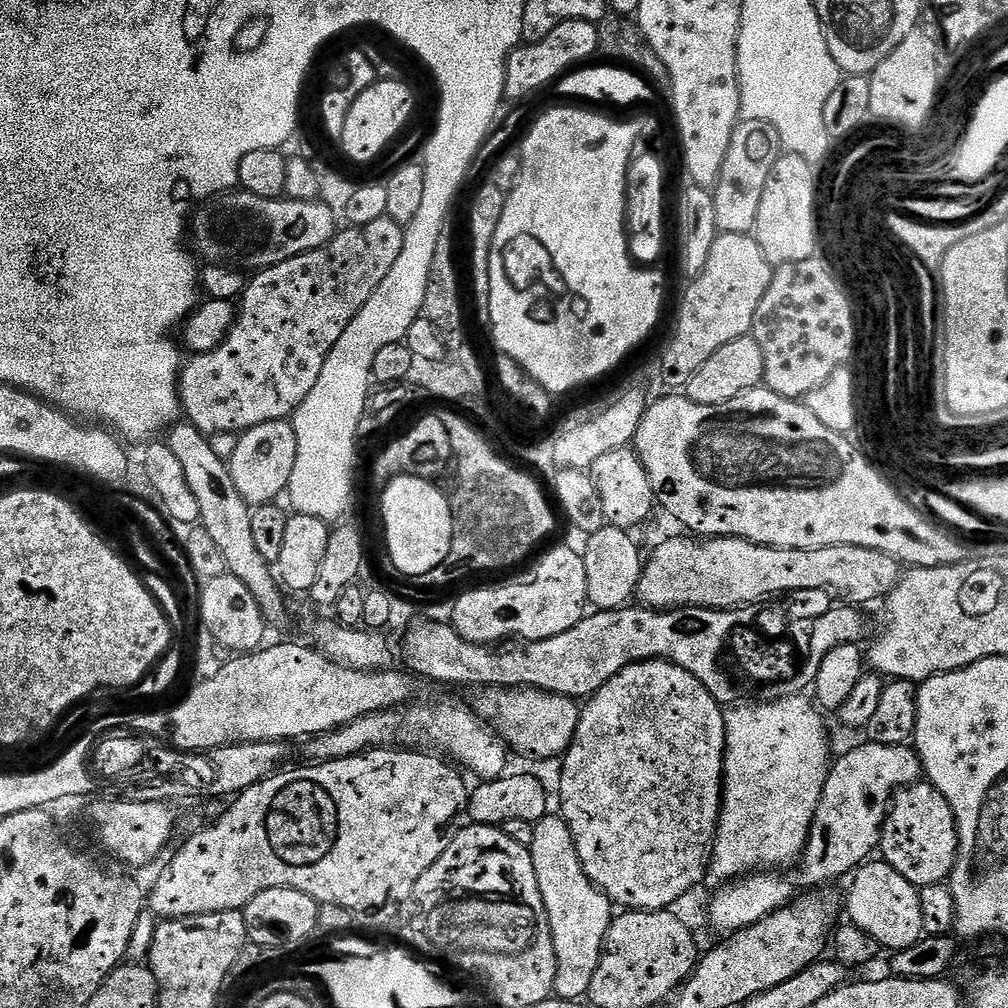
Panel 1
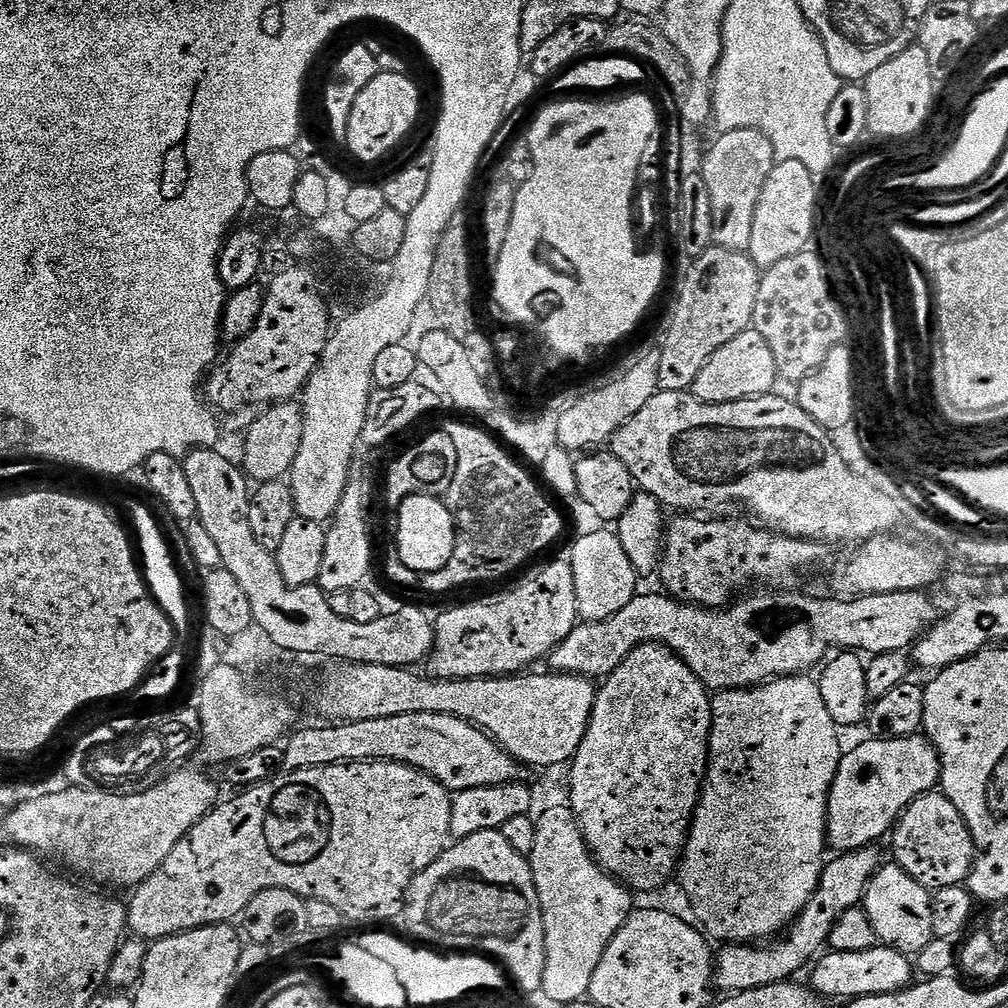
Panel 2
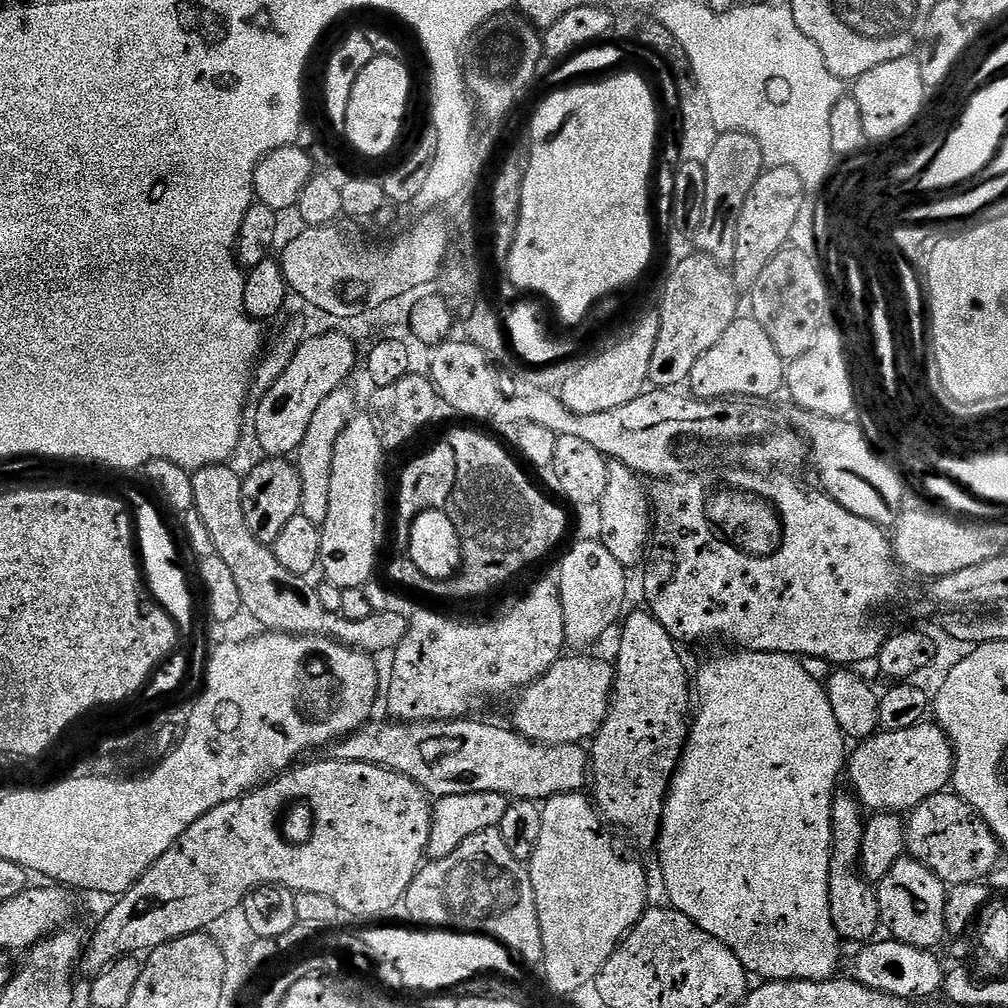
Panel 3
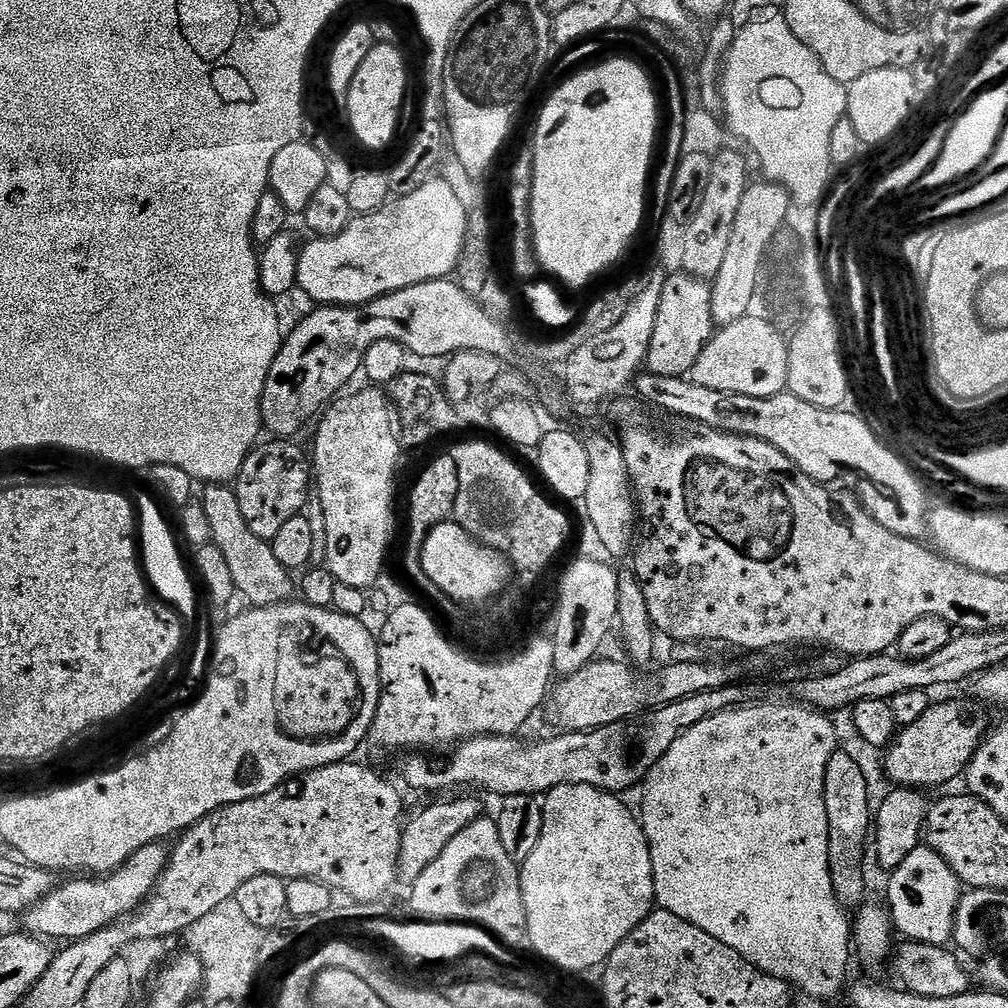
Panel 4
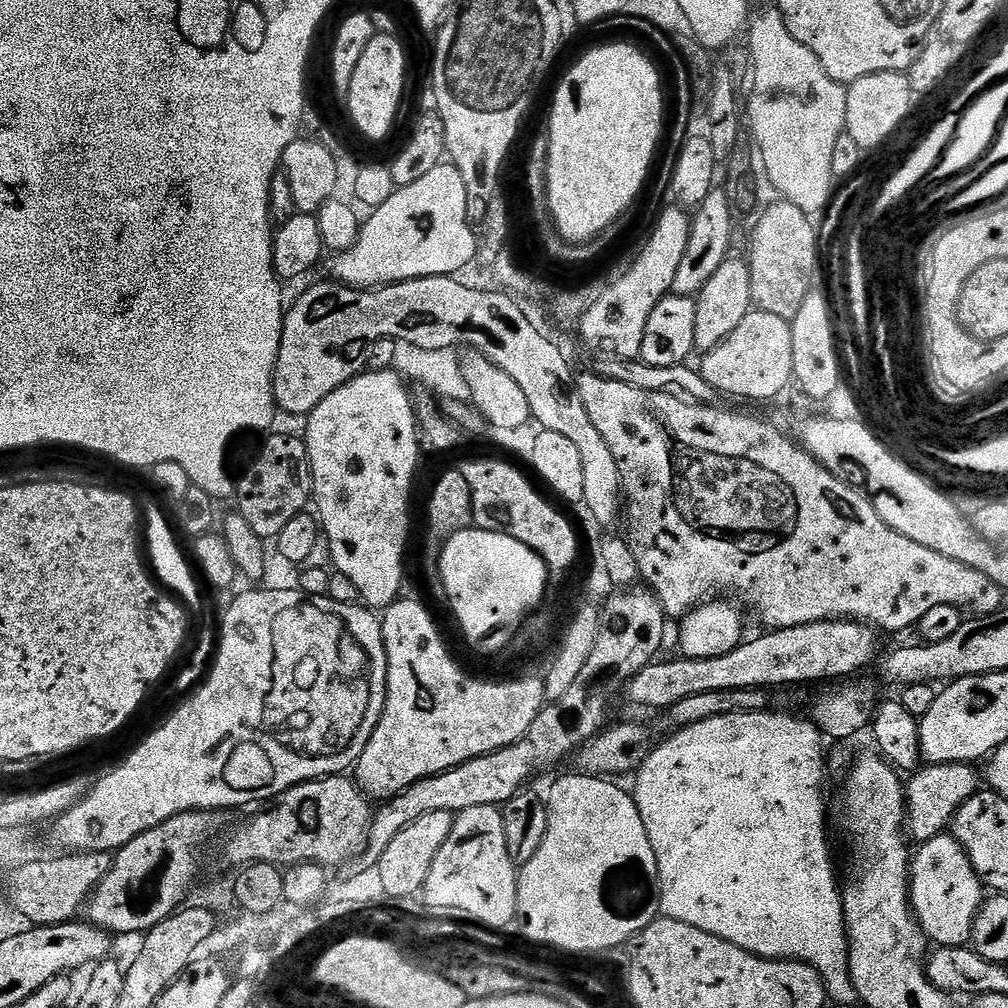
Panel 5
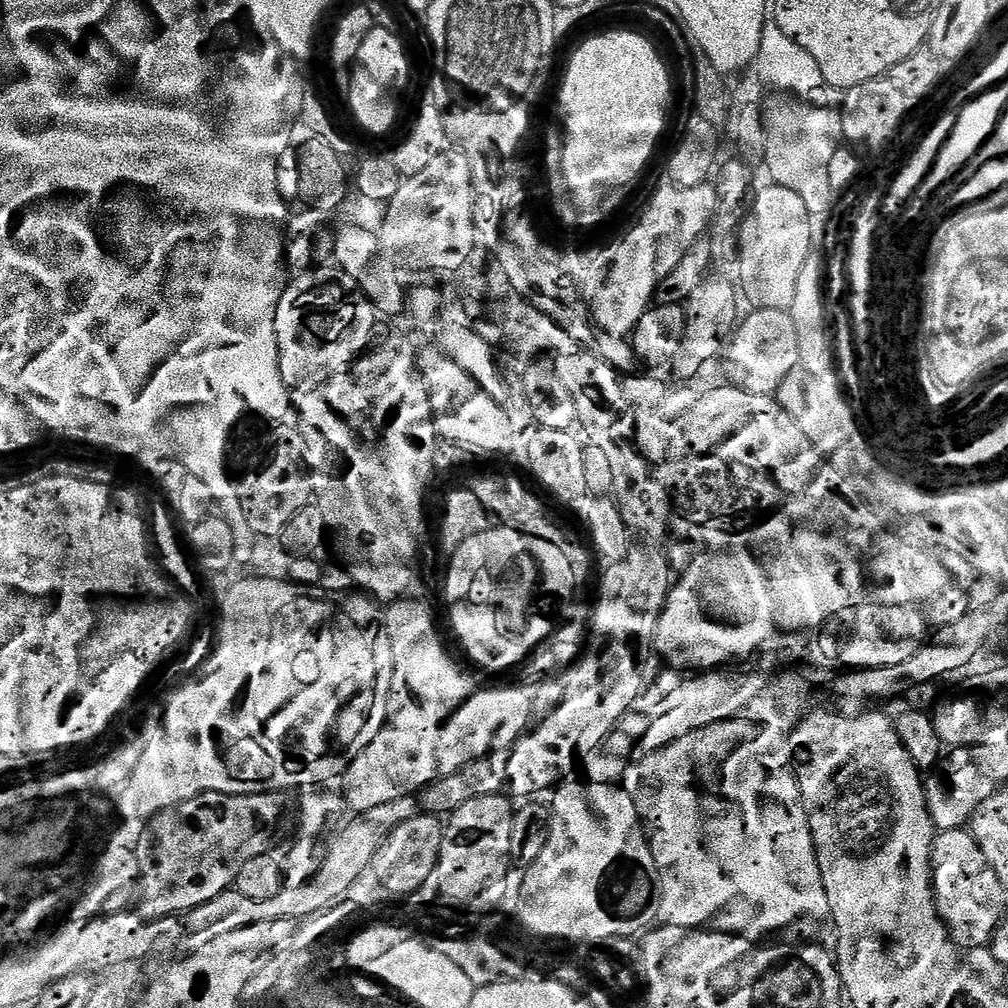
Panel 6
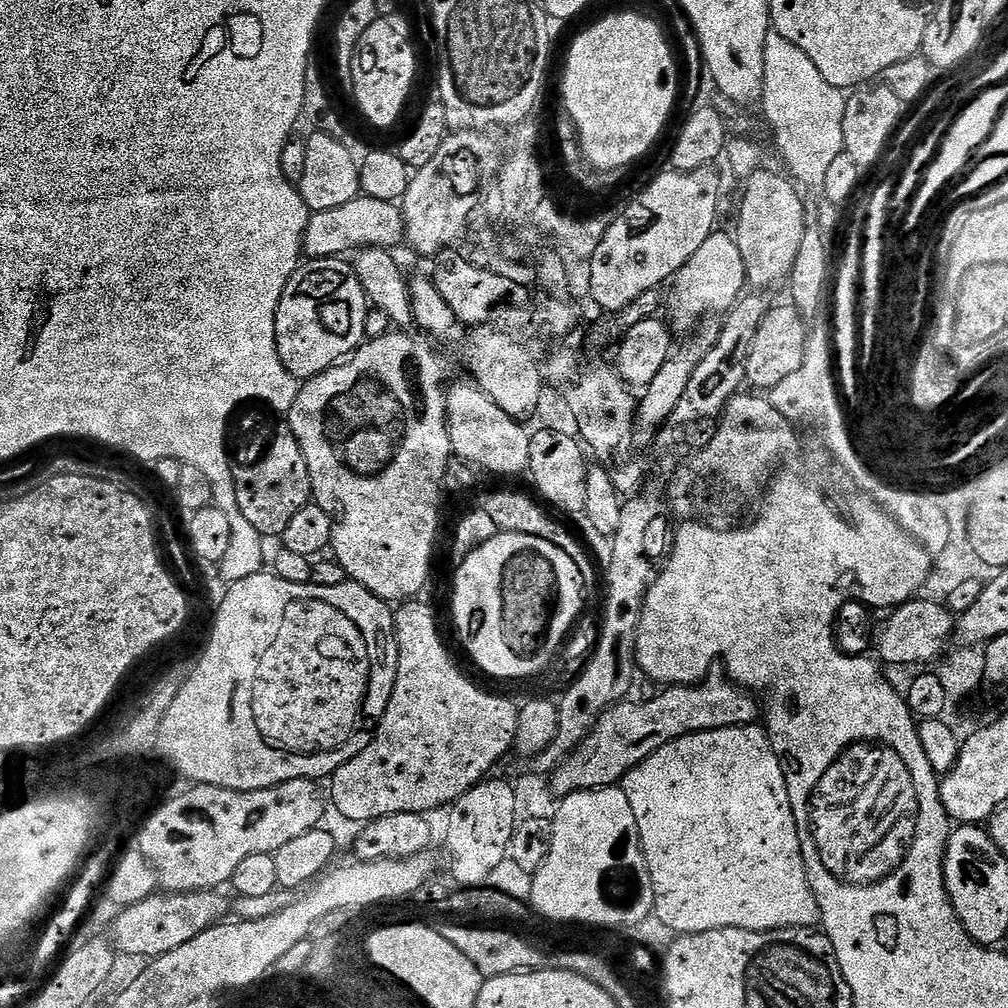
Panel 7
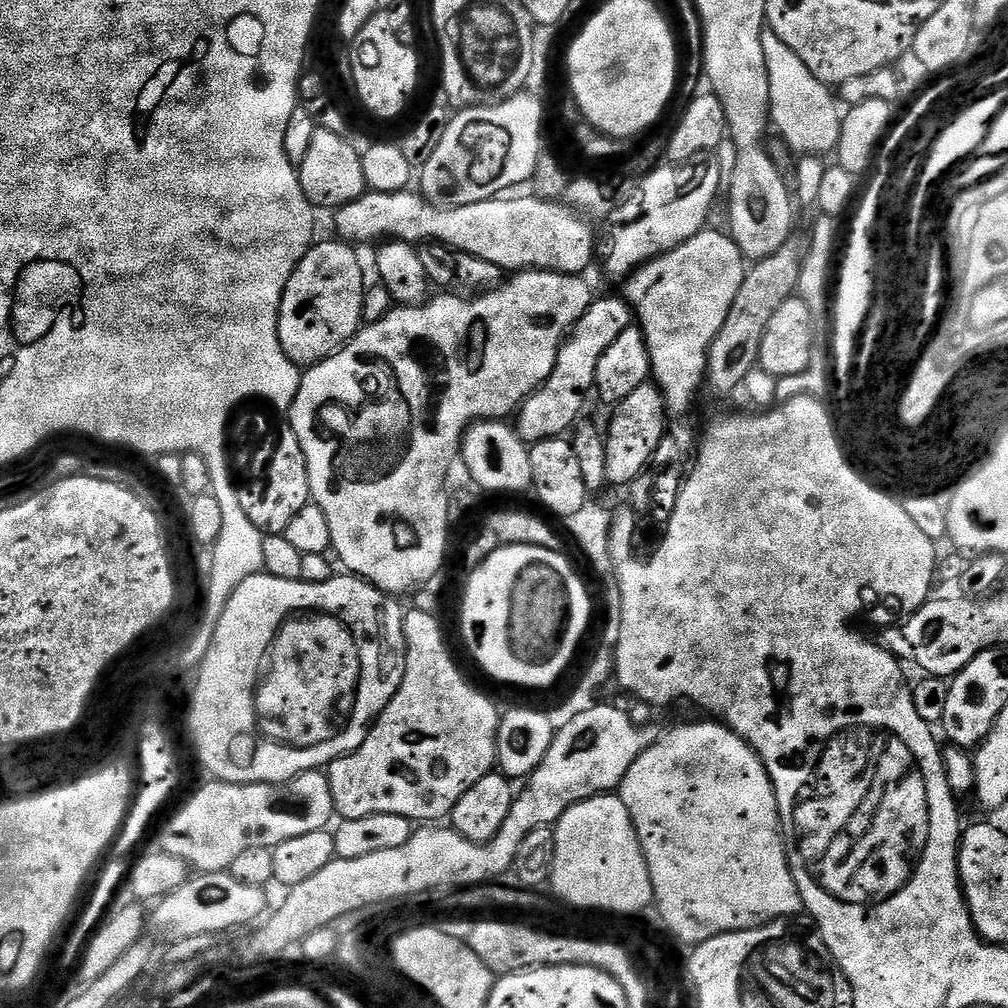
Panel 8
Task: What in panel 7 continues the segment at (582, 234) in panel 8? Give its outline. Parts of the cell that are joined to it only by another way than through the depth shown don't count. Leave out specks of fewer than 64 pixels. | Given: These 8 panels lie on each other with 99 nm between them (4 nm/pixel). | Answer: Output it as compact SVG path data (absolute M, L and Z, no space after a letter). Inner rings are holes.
M361 194L342 206L334 206L334 210L322 210L309 215L303 255L308 260L330 260L348 254L344 252L352 254L362 248L396 250L405 240L401 205L391 200L370 198Z

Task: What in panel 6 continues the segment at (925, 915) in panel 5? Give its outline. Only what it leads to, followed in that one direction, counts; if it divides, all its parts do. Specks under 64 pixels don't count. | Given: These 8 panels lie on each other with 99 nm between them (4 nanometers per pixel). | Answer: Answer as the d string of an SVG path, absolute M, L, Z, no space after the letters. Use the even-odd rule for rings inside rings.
M955 828L937 835L936 844L932 847L932 891L936 893L936 912L948 928L948 935L957 949L987 949L991 945L996 927L1000 925L1000 920L1006 914L1006 908L1004 908L1006 890L1002 886L998 874L994 874L990 862L986 862L986 854L982 854L971 831Z

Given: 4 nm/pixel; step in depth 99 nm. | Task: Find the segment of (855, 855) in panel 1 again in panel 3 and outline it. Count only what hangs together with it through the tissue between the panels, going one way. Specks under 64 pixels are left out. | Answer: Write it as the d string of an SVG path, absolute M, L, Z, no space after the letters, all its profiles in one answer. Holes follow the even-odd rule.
M925 722L918 726L910 726L910 730L894 730L880 732L870 739L855 745L856 753L846 760L846 780L852 783L851 791L865 809L872 808L873 813L894 812L907 813L917 808L926 798L945 791L952 783L952 767L956 756L952 753L952 743L948 735L935 722Z

